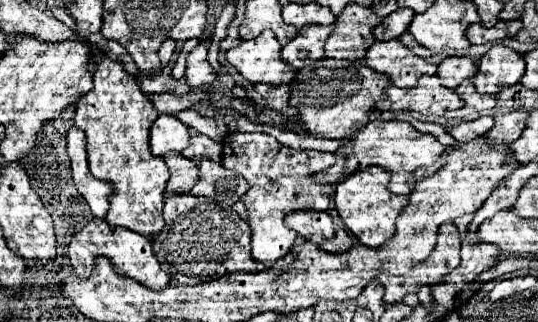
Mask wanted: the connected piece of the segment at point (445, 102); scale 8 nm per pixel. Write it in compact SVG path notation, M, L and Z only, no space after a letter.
M422 75L420 85L412 89L386 87L384 97L390 103L392 111L418 111L422 115L444 115L448 109L460 109L460 97L440 85L436 75Z

